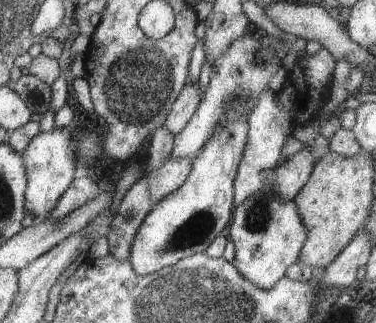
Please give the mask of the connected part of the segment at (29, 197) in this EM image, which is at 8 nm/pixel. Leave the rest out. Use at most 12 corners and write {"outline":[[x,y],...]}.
{"outline":[[67,128],[39,132],[23,154],[26,211],[37,221],[73,184]]}

